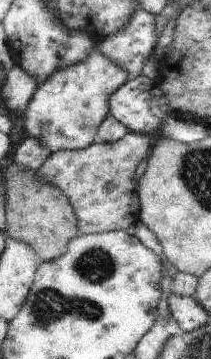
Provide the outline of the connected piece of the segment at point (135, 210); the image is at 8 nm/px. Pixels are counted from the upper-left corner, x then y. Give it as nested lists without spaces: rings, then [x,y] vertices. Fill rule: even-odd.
[[[129,132],[113,143],[99,141],[84,150],[61,150],[52,153],[34,175],[41,182],[54,184],[70,199],[82,234],[127,231],[137,224],[142,210],[137,169],[141,159],[151,154],[155,141],[154,137]]]

